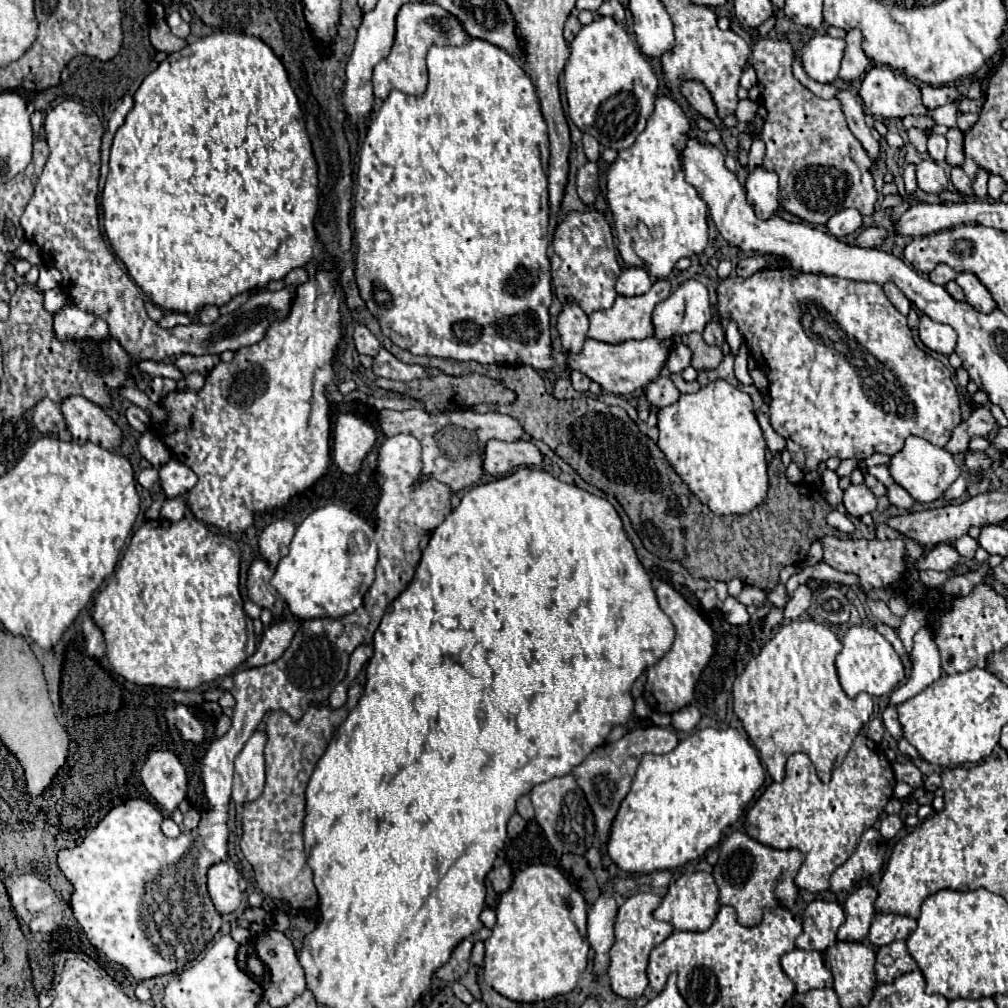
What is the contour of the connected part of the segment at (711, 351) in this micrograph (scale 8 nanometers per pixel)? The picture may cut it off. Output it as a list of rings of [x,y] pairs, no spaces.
[[[684,334],[682,342],[692,350],[692,366],[696,370],[714,370],[722,362],[722,350],[718,346],[708,346],[702,334]]]

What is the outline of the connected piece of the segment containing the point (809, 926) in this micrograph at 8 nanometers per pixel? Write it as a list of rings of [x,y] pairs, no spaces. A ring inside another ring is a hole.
[[[814,900],[802,914],[802,934],[796,938],[800,950],[820,950],[824,952],[832,942],[836,942],[836,932],[844,922],[844,910],[836,902]]]

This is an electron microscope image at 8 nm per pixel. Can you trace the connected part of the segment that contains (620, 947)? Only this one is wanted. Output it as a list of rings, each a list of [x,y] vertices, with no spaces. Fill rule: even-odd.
[[[642,892],[626,898],[626,902],[618,908],[618,916],[614,922],[614,944],[610,948],[608,976],[610,976],[612,990],[622,998],[636,1000],[644,994],[648,986],[648,976],[646,976],[648,956],[658,944],[662,944],[672,934],[672,926],[668,922],[658,922],[652,916],[660,900],[662,898],[652,892]]]

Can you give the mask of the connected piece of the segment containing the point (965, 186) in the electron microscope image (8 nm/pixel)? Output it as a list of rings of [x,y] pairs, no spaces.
[[[952,168],[950,180],[952,180],[952,184],[958,188],[958,192],[962,192],[962,194],[966,194],[966,196],[972,194],[972,180],[964,174],[962,168]]]

